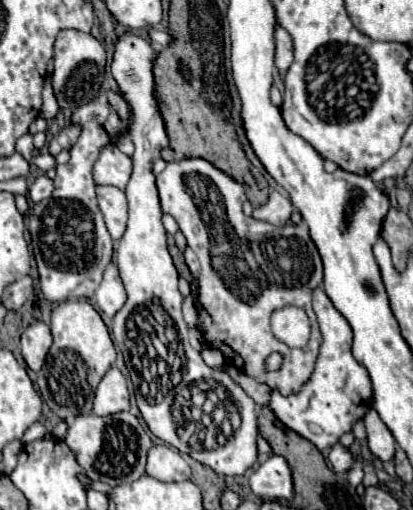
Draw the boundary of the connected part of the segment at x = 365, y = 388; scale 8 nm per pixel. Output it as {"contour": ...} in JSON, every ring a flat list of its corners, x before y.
{"contour":[[321,287,313,291,313,311,323,335,315,373,297,395,283,397,277,389,273,389,269,405,277,419,287,425,287,429,309,439,319,451,323,451,339,443,339,437,351,431,353,425,371,409,373,391,367,369,351,355,351,327,347,325,347,319,333,307,331,299]]}

